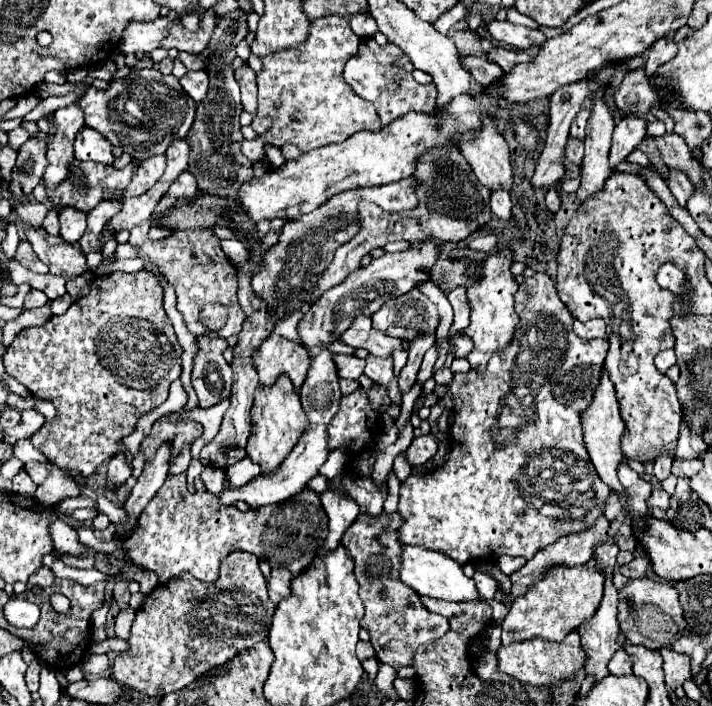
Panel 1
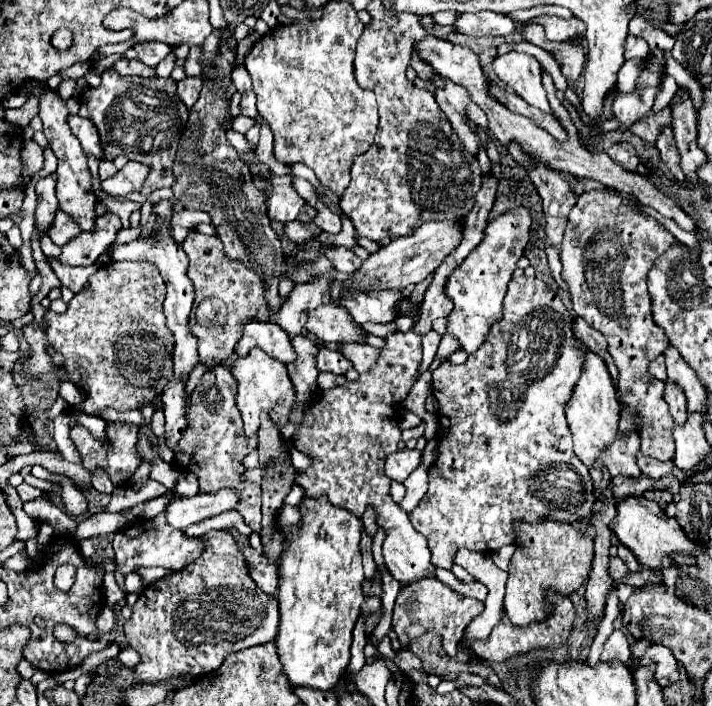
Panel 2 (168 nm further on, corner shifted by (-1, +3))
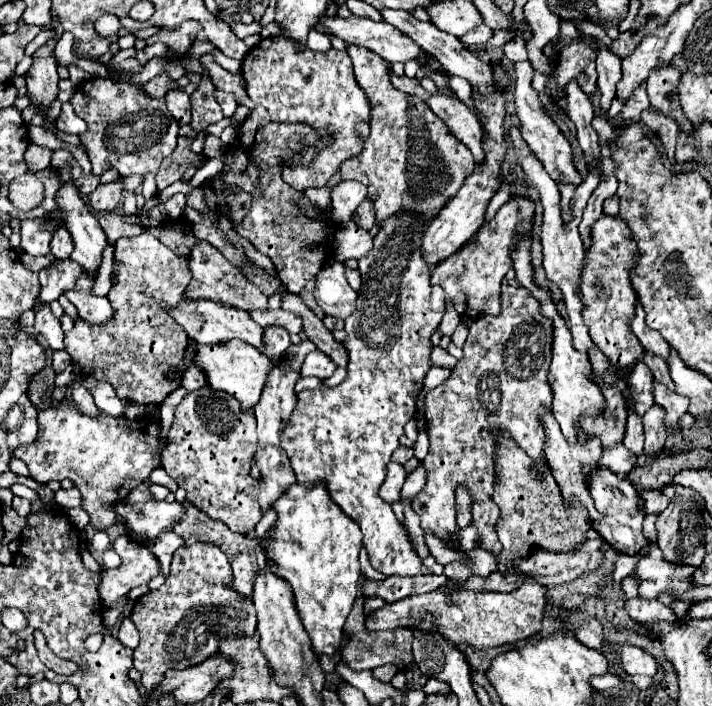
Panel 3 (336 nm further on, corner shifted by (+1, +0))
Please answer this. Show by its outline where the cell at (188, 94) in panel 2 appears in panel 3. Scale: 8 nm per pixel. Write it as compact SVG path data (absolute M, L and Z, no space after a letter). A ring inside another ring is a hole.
M172 90L164 96L166 108L172 114L172 118L178 124L188 124L190 122L190 96L184 90Z

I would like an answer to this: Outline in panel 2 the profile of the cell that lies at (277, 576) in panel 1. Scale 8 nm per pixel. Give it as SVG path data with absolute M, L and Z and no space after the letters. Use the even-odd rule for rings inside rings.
M230 529L232 533L236 533L236 537L240 537L240 541L244 541L244 555L248 557L248 561L252 561L252 579L256 581L256 585L268 593L268 595L276 595L276 581L278 581L278 567L268 559L268 557L258 557L252 555L252 547L248 543L248 537L242 537L236 529Z

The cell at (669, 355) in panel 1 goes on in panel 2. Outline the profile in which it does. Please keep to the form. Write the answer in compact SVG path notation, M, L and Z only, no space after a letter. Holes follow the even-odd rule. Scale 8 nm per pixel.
M664 355L656 357L656 361L652 361L652 363L650 363L650 369L648 369L648 371L650 371L650 375L652 375L652 377L666 381L666 365L664 365Z

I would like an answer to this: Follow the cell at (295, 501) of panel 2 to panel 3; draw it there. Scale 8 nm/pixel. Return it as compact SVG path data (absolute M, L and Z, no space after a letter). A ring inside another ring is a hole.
M274 510L267 511L255 526L255 532L260 538L263 538L266 532L274 525L275 521L276 512Z

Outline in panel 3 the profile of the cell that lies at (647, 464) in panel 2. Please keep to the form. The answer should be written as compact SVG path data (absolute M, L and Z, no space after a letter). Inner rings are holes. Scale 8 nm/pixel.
M614 444L610 448L602 446L602 458L598 460L602 466L608 466L616 474L628 474L636 466L636 456L624 448L624 444Z

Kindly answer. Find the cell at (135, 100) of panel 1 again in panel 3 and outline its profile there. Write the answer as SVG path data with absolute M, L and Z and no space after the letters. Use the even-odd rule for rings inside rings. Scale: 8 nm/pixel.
M90 78L76 86L70 104L88 124L88 130L80 134L80 144L86 148L92 164L92 174L96 176L110 168L118 170L120 176L146 176L148 172L156 174L162 158L172 154L176 148L180 126L170 120L164 98L150 100L128 82L116 84L110 78Z

